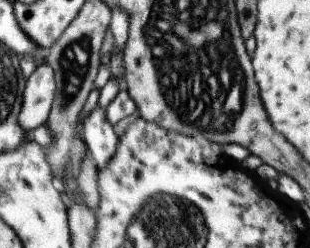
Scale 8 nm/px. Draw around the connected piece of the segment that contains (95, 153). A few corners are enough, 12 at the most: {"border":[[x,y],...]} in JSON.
{"border":[[97,107],[83,120],[81,141],[97,170],[119,139]]}

